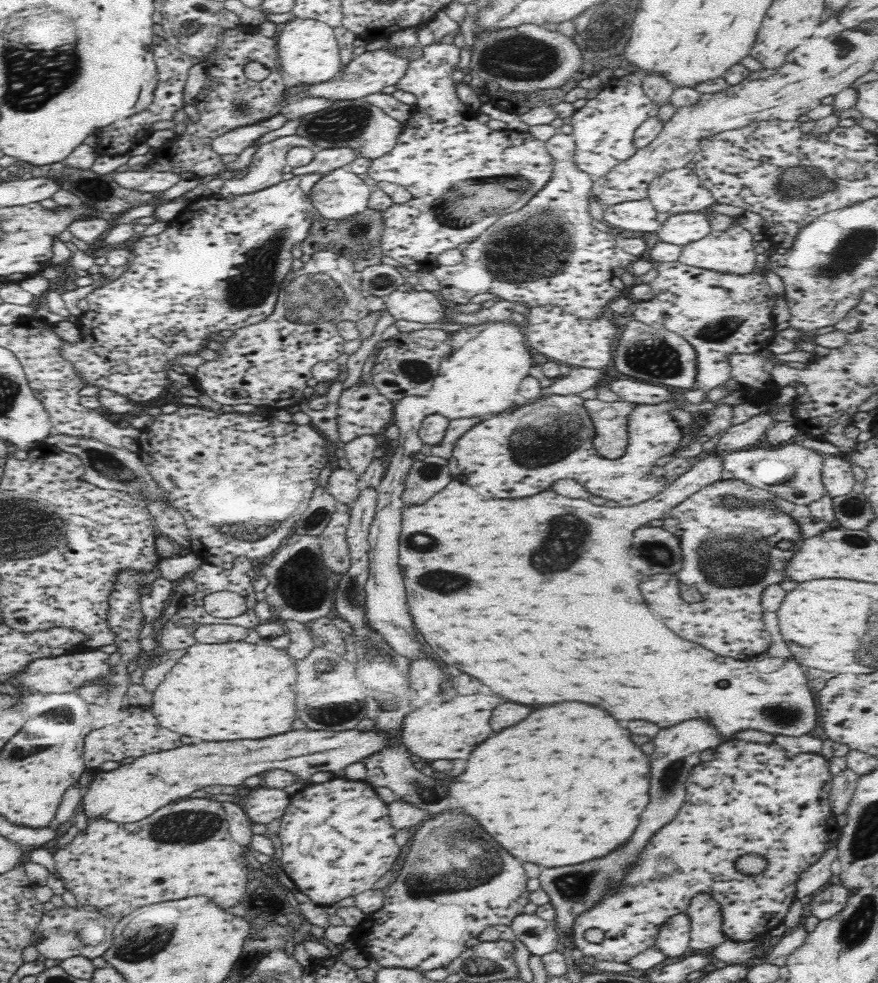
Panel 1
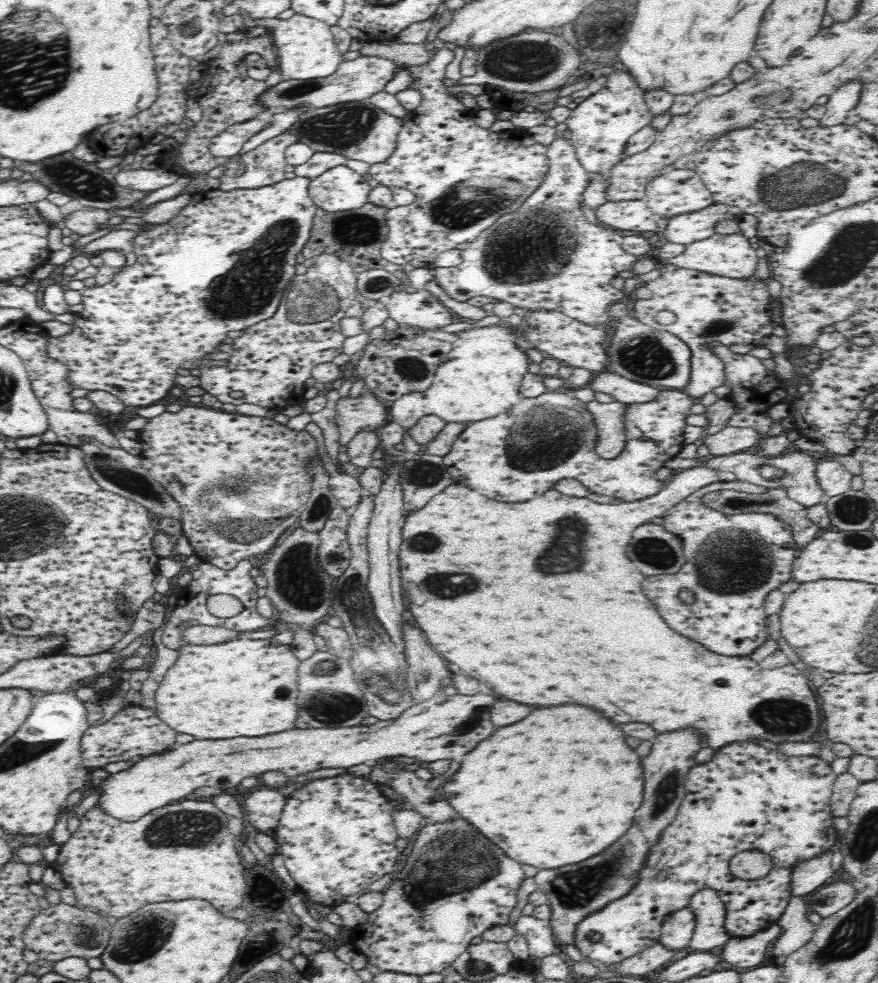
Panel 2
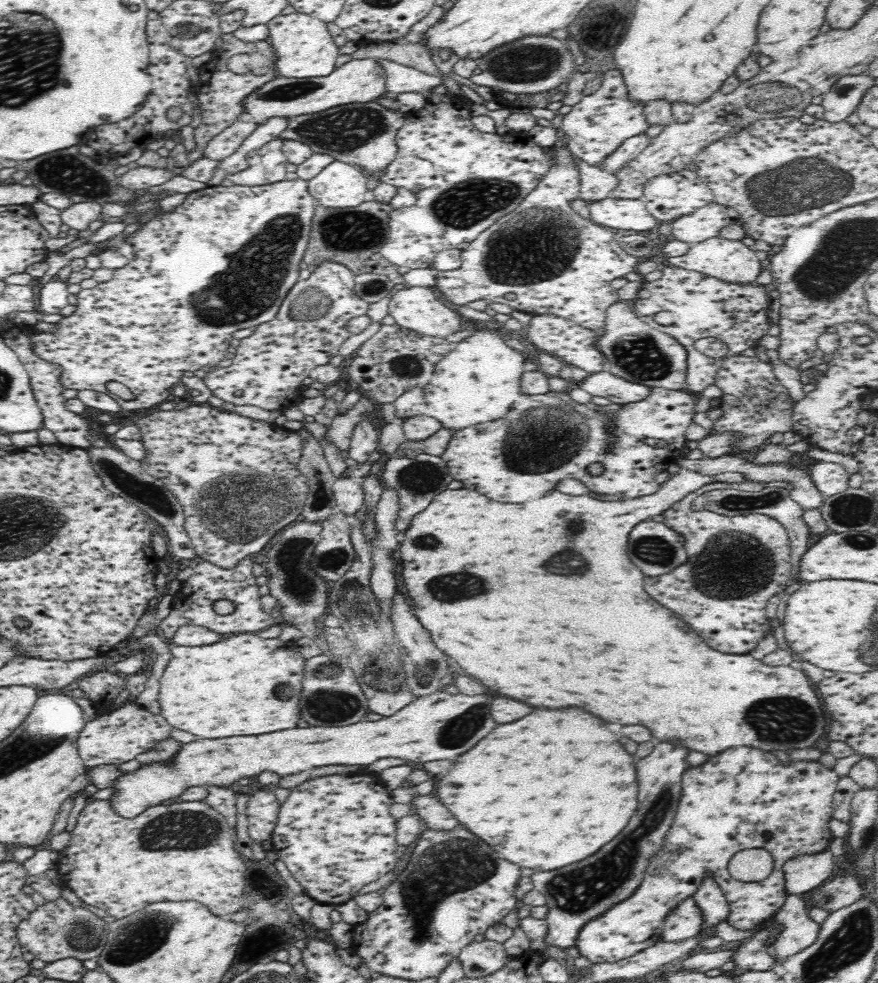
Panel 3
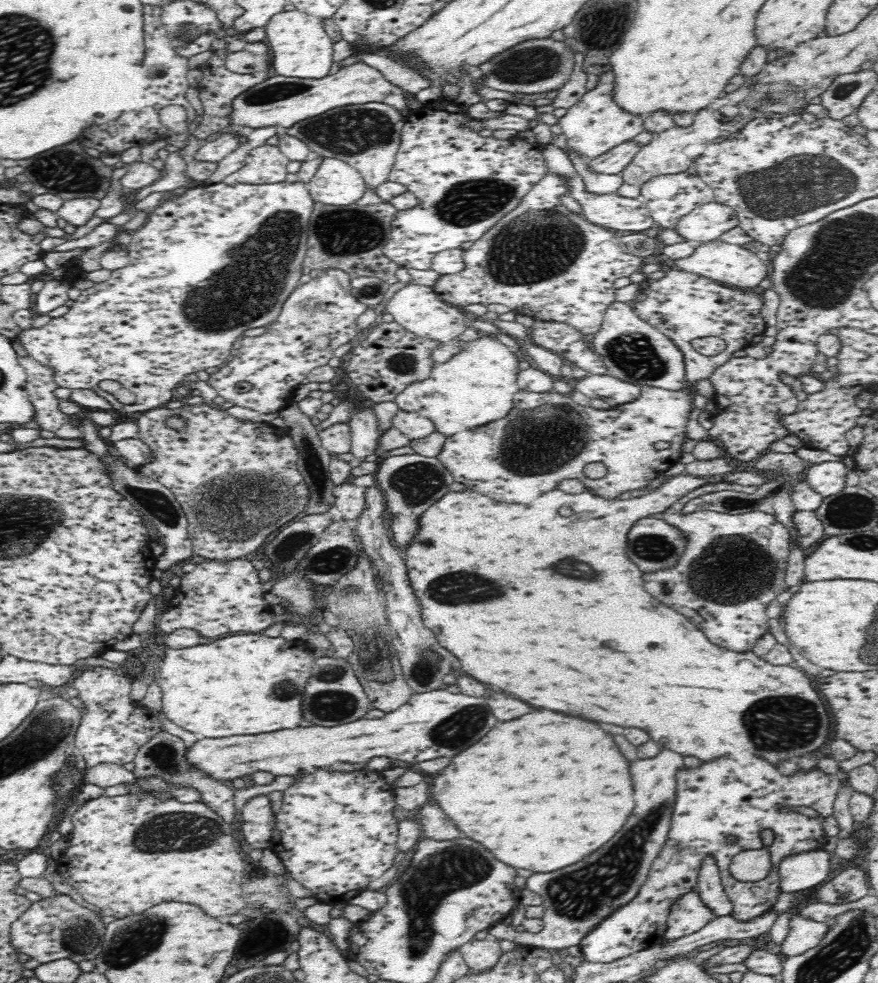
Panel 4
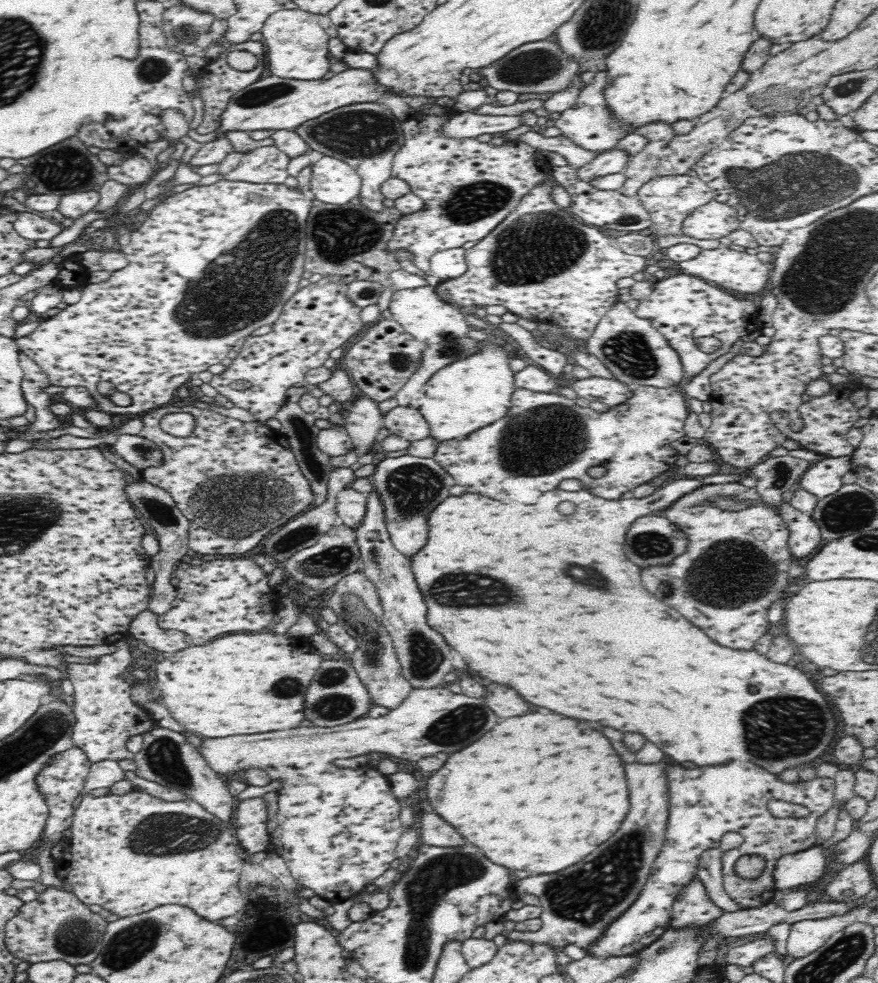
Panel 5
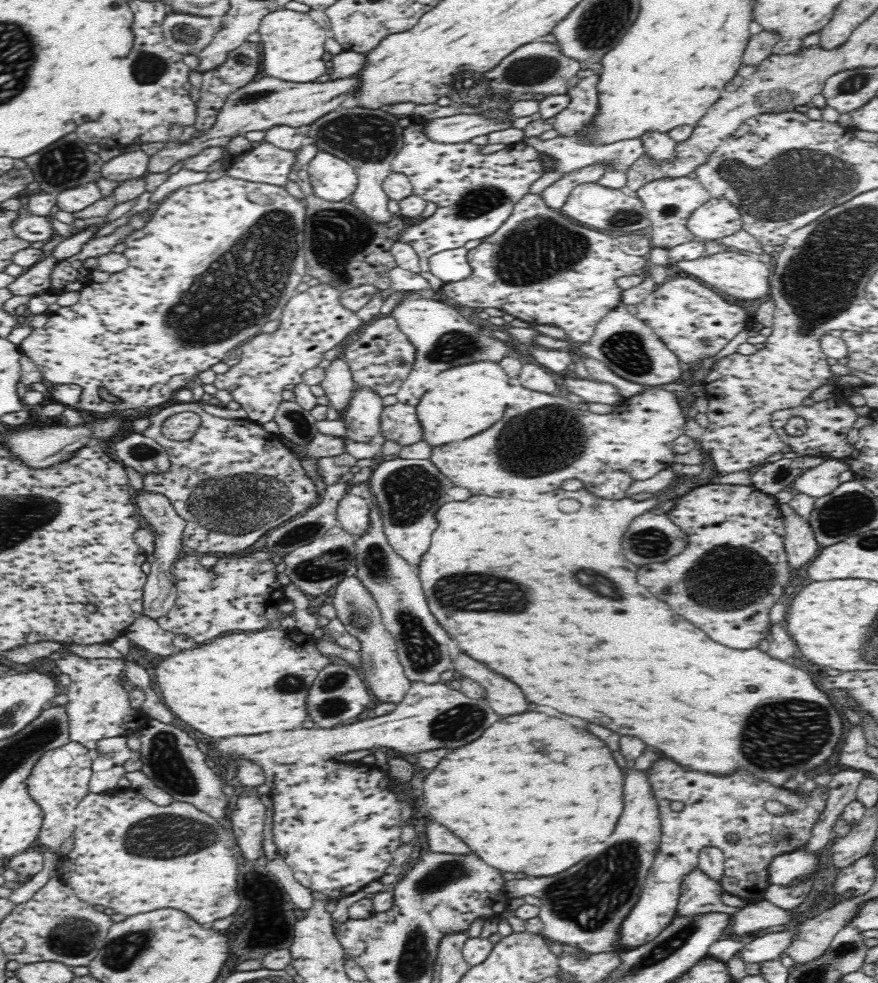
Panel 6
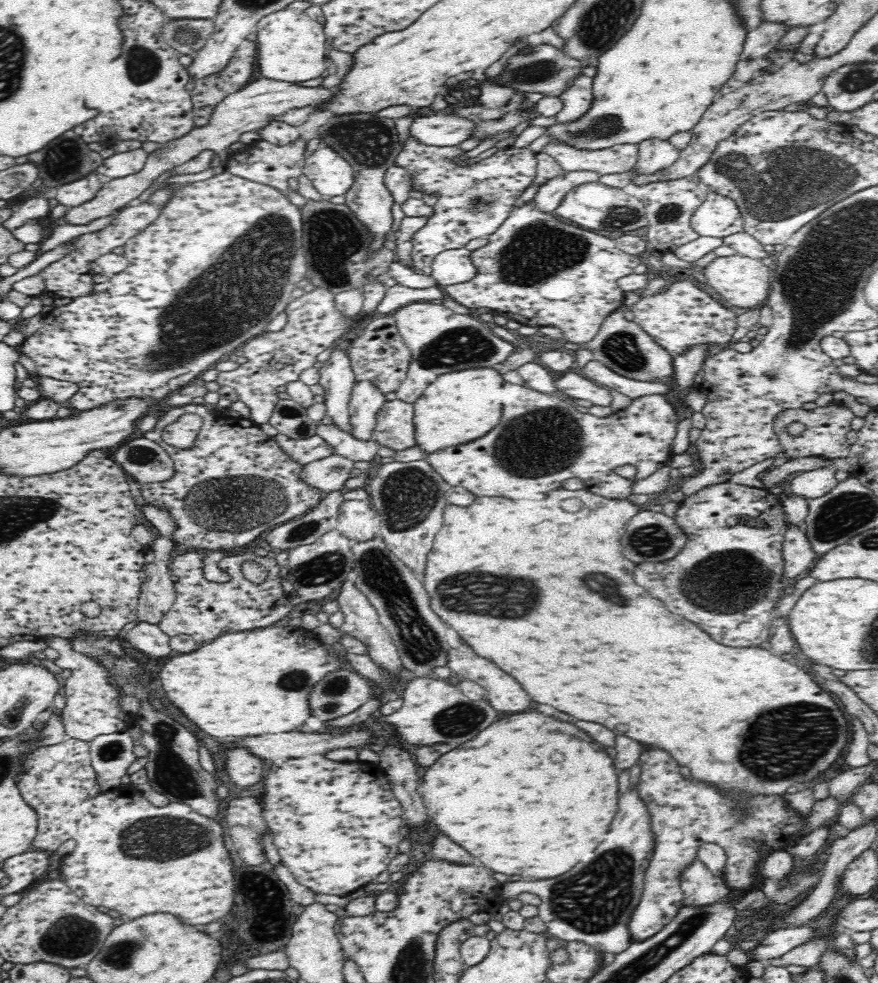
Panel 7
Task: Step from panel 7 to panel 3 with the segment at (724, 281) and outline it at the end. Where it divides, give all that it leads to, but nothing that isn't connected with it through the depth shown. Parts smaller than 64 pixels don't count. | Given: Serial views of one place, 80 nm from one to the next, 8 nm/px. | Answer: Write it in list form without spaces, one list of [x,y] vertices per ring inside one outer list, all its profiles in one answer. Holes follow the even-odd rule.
[[[714,236],[714,238],[690,245],[686,254],[679,257],[668,257],[666,261],[667,266],[685,268],[726,282],[741,282],[742,284],[753,283],[756,276],[760,274],[763,264],[756,257],[756,249],[748,240],[728,240],[721,236]]]

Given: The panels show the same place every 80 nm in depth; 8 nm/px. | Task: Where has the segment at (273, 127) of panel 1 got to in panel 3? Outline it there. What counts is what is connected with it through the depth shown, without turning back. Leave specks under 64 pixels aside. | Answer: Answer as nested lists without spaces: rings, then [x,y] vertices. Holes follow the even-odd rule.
[[[253,120],[234,121],[228,128],[208,141],[206,158],[221,162],[228,156],[232,156],[257,127],[258,124]]]

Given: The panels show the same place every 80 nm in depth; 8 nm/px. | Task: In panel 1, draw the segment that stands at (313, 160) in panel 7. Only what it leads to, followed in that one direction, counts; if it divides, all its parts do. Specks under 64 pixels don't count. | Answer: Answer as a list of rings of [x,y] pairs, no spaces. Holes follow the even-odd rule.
[[[348,167],[338,168],[320,180],[310,194],[315,212],[327,220],[346,220],[367,209],[372,188]]]

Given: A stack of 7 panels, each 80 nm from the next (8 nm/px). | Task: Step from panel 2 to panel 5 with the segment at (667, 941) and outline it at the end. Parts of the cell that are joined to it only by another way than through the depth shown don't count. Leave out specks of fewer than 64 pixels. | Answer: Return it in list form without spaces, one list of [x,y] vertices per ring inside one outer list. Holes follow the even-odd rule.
[[[694,879],[675,899],[668,927],[676,931],[702,928],[719,918],[723,911],[706,894],[702,881]]]

